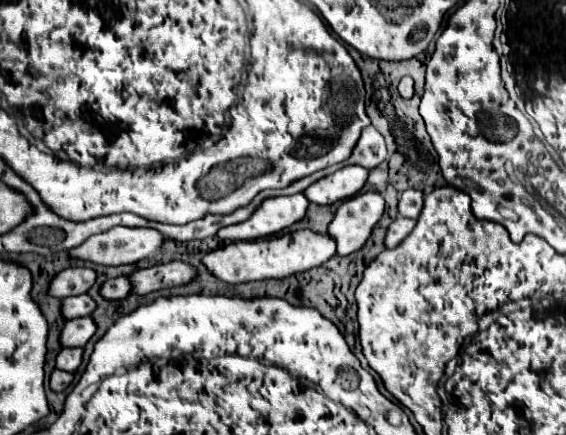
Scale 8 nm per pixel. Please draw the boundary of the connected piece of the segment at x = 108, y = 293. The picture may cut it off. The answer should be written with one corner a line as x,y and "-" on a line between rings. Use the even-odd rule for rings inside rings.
127,277
107,279
107,281
101,285
101,289
99,289
101,297
103,297
103,299
109,299
109,301
123,299
123,297
127,297
127,295
129,295
129,291
131,291
131,285
129,285

